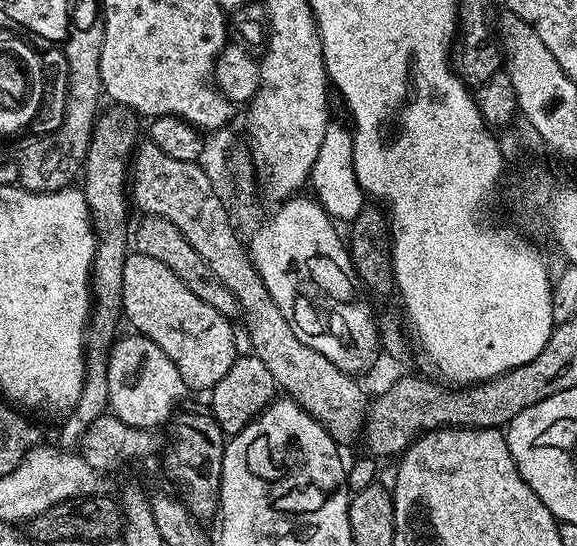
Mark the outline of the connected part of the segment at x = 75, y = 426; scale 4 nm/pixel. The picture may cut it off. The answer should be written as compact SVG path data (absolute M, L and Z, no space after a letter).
M111 105L100 114L95 120L95 128L91 131L91 144L87 150L87 159L83 162L81 172L81 190L87 208L91 214L91 222L95 224L97 242L95 245L95 260L91 266L91 317L87 324L87 341L85 344L85 354L87 357L87 372L85 381L81 389L81 397L77 405L72 409L71 414L62 420L63 428L59 431L58 446L64 449L74 448L74 443L78 444L92 430L91 427L104 414L108 414L109 408L109 381L107 380L107 357L111 349L111 344L117 338L115 326L123 315L123 286L121 285L121 273L125 269L125 261L129 254L129 227L127 231L127 207L129 208L129 168L134 156L137 144L140 142L139 123L140 116L130 111L127 107Z

